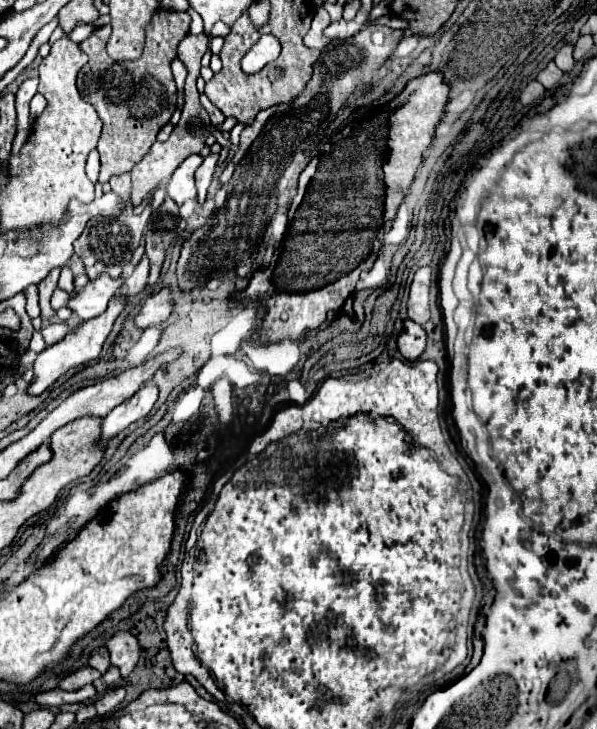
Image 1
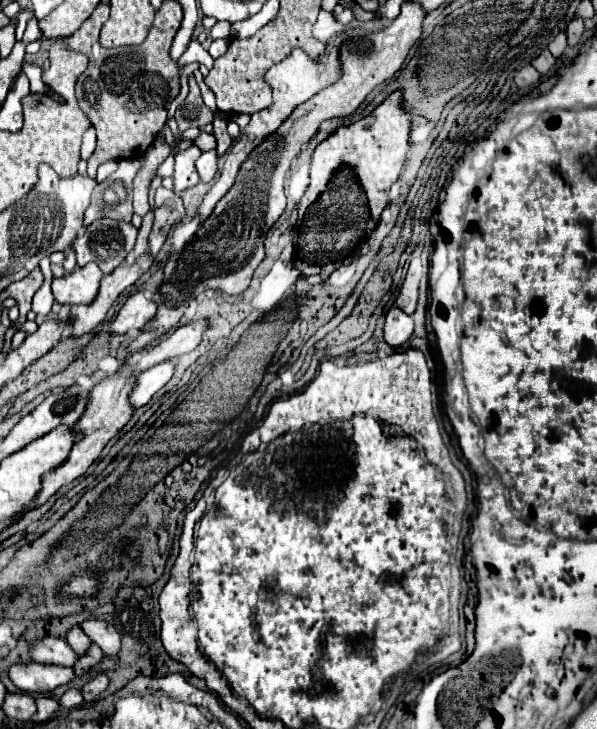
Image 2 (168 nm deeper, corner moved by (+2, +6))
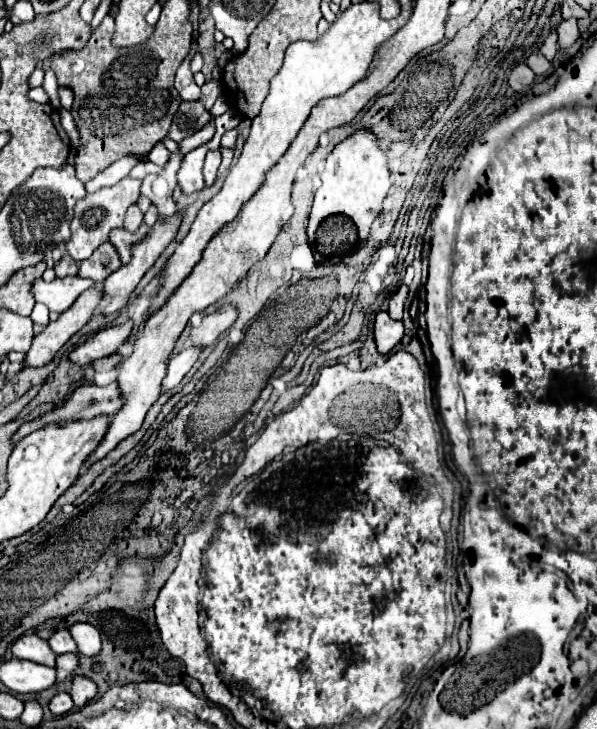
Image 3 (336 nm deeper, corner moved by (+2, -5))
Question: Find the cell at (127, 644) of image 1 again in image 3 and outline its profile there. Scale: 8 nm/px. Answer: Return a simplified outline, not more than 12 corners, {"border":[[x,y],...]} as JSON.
{"border":[[76,623],[70,633],[78,651],[94,657],[102,651],[100,631],[90,623]]}

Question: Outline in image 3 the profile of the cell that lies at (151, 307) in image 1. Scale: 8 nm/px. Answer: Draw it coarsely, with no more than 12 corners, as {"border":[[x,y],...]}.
{"border":[[134,321],[98,331],[70,353],[84,367],[116,353],[132,337]]}

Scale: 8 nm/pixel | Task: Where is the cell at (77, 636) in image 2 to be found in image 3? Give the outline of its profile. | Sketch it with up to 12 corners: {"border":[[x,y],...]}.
{"border":[[68,629],[56,631],[48,643],[56,655],[76,653]]}

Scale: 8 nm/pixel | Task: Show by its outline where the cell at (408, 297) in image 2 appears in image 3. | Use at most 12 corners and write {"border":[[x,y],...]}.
{"border":[[400,285],[390,297],[388,315],[402,319],[404,301],[408,297],[408,287]]}

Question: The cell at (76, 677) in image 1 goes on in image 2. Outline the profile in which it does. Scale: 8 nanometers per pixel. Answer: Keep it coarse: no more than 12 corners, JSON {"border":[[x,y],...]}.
{"border":[[54,636],[36,638],[30,658],[74,666],[78,654]]}

